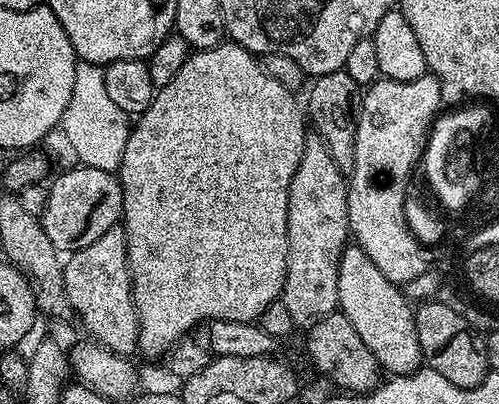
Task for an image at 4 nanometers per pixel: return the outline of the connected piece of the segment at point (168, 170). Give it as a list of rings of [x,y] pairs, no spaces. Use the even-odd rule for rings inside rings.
[[[224,40],[208,50],[196,50],[185,60],[181,72],[169,80],[169,84],[158,87],[153,104],[130,127],[128,143],[125,144],[117,177],[123,189],[123,217],[121,225],[127,233],[127,255],[131,269],[131,291],[139,313],[139,350],[151,358],[162,359],[185,335],[196,329],[198,322],[212,320],[230,322],[255,322],[269,308],[269,304],[280,301],[283,285],[287,279],[287,221],[289,220],[289,184],[301,164],[303,150],[309,137],[305,125],[305,114],[295,103],[296,95],[277,84],[273,76],[263,70],[263,63],[244,46]]]

